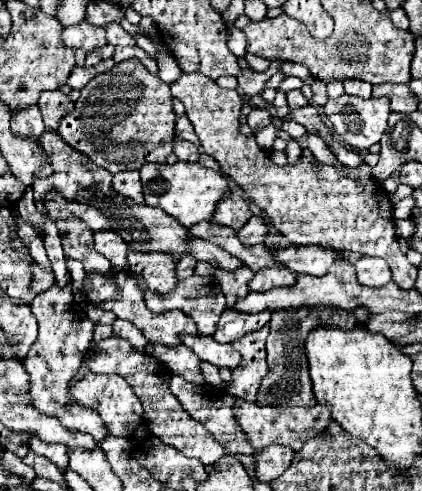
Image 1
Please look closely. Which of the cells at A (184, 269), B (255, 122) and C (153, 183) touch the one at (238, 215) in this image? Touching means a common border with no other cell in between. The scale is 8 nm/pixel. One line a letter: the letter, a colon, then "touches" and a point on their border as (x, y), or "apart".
A: apart
B: apart
C: touches (217, 204)

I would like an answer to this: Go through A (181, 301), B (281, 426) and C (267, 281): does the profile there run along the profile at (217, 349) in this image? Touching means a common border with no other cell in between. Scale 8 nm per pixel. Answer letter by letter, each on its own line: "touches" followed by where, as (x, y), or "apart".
A: touches (204, 335)
B: apart
C: apart

